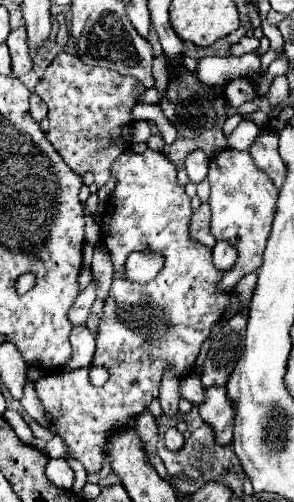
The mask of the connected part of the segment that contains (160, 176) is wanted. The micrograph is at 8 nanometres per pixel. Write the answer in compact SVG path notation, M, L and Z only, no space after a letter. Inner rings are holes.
M125 149L111 165L111 175L117 179L117 185L107 201L101 233L103 233L103 243L113 259L115 275L113 275L109 297L105 299L103 317L101 317L99 333L97 333L97 351L93 357L93 365L105 367L109 373L109 379L103 387L95 387L91 381L87 381L89 369L77 369L67 373L65 371L53 373L53 375L49 373L33 383L49 425L65 441L67 453L75 461L79 461L87 473L97 473L101 469L101 463L105 459L107 435L117 427L129 425L133 421L133 415L145 411L151 399L159 395L161 373L167 365L173 365L179 377L191 371L195 357L199 353L199 347L211 331L211 325L221 319L229 303L229 295L219 293L219 289L215 289L215 281L219 281L223 273L215 269L211 261L211 249L189 237L191 199L187 197L185 187L177 183L177 169L165 157L165 153L151 151L151 149L147 149L145 153L135 153L133 149ZM133 251L163 255L165 265L153 281L145 285L137 285L137 283L127 283L121 279L123 261Z

